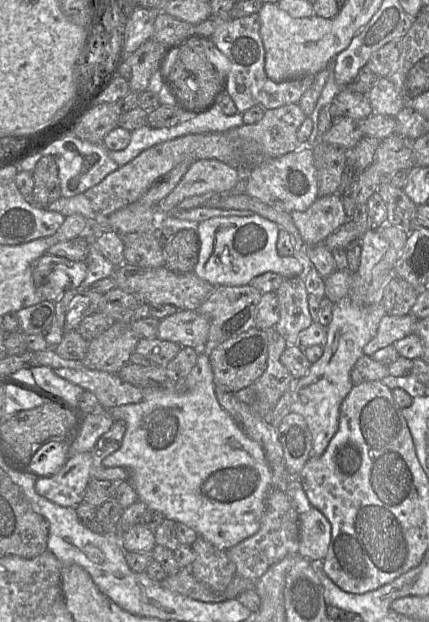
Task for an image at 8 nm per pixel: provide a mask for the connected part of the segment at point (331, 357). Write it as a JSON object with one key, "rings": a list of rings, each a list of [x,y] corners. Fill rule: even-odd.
{"rings":[[[374,228],[367,230],[360,238],[360,265],[351,273],[351,284],[347,295],[334,303],[332,320],[327,327],[327,340],[321,358],[313,363],[306,376],[295,380],[291,412],[301,415],[312,435],[312,457],[320,457],[339,427],[340,406],[354,387],[351,371],[364,355],[363,348],[372,340],[383,316],[387,315],[382,304],[366,304],[366,295],[372,282],[373,268],[384,256],[388,243]]]}

